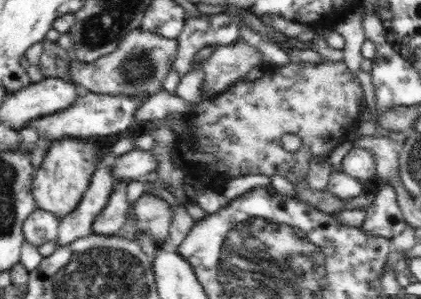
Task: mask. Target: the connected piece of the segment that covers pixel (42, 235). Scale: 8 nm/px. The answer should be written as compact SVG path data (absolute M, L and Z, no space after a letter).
M35 209L25 220L23 236L37 248L58 236L60 219L57 215L43 209Z

